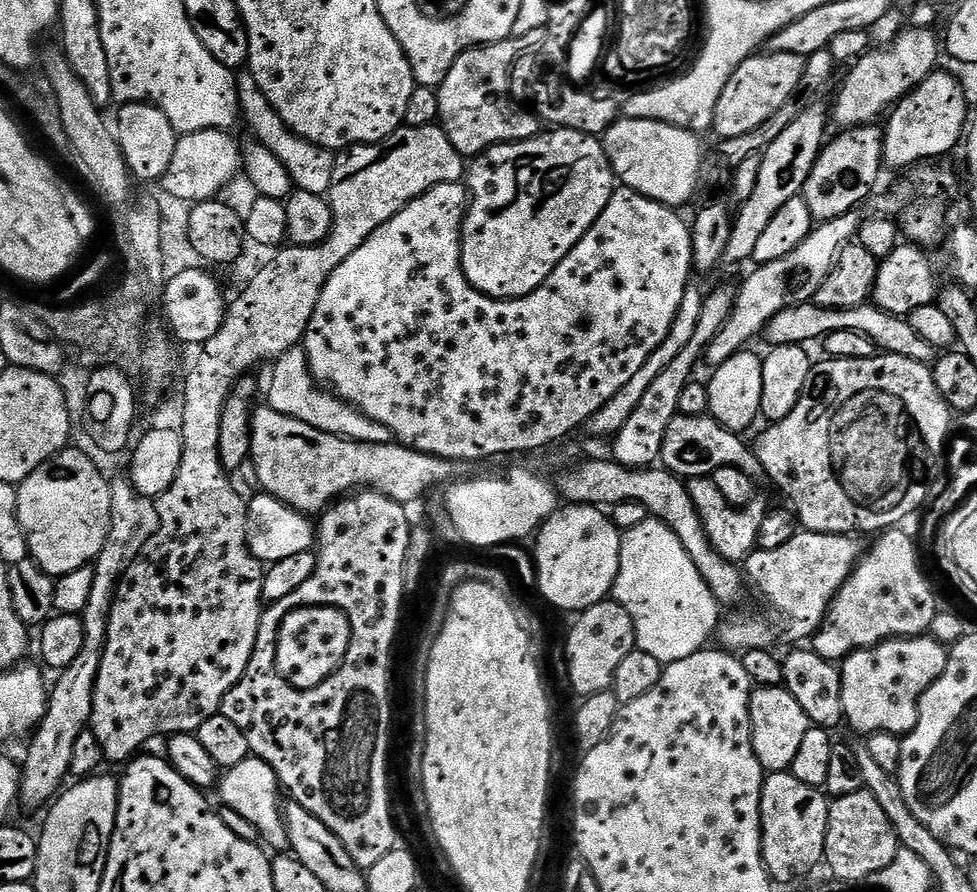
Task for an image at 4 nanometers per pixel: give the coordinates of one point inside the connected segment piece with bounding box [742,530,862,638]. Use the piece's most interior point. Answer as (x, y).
(799, 580)

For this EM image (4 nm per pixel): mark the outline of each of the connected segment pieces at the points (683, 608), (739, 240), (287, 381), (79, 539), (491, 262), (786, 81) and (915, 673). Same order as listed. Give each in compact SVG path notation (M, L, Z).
M655 518L638 522L638 526L621 535L618 578L612 587L612 596L634 622L637 649L658 658L661 666L682 662L682 658L690 658L690 654L701 651L711 636L713 639L722 619L722 606L714 598L710 586L706 586L702 574L698 574L694 558L690 558L686 546L678 542L678 534Z
M817 102L809 106L762 152L762 170L758 170L754 194L750 194L750 198L739 205L734 216L732 233L723 259L725 265L751 261L754 245L766 231L767 224L774 219L774 214L778 214L778 210L782 210L782 206L786 206L790 198L803 193L806 178L810 178L810 170L814 170L814 162L824 149L829 135L830 112L822 105L823 103Z
M297 346L286 350L271 365L272 377L268 380L267 407L278 410L278 414L286 414L298 422L306 422L306 426L314 426L314 430L322 430L326 434L341 436L347 440L357 440L367 444L393 443L390 430L362 414L357 408L347 404L339 396L316 383L312 372L308 369L308 359L303 347Z
M69 446L63 452L47 460L34 474L24 479L16 489L18 494L18 518L26 534L31 559L49 572L53 578L70 574L70 570L87 568L98 558L102 546L106 546L108 531L112 525L112 485L109 477L100 473L100 468L84 452Z
M569 128L546 132L528 140L495 144L475 157L467 169L466 187L470 199L464 230L460 233L460 261L468 284L483 296L495 300L517 300L538 290L538 286L554 274L558 262L562 262L562 258L578 246L590 226L598 222L618 187L600 136L582 134Z
M767 50L743 60L738 70L734 70L730 82L726 82L722 98L718 98L712 123L714 132L718 134L717 137L720 140L728 140L750 134L782 109L798 88L804 63L805 57L798 54L778 54Z
M932 634L922 636L906 636L898 640L883 640L872 648L863 648L851 652L839 665L842 678L842 710L847 727L861 732L864 738L876 732L889 732L901 738L908 735L918 726L918 710L920 699L932 683L946 670L949 649L943 648Z

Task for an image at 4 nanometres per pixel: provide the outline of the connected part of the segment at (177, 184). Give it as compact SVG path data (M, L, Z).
M202 130L185 132L176 141L174 162L166 170L162 181L164 192L176 200L199 202L211 200L221 195L220 191L242 172L242 148L236 140L224 130Z

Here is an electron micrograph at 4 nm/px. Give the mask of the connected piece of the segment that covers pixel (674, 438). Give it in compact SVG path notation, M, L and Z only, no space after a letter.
M677 414L662 438L659 463L674 476L681 478L708 478L719 468L737 468L753 482L765 479L762 462L755 451L737 433L724 428L711 415L683 416Z

